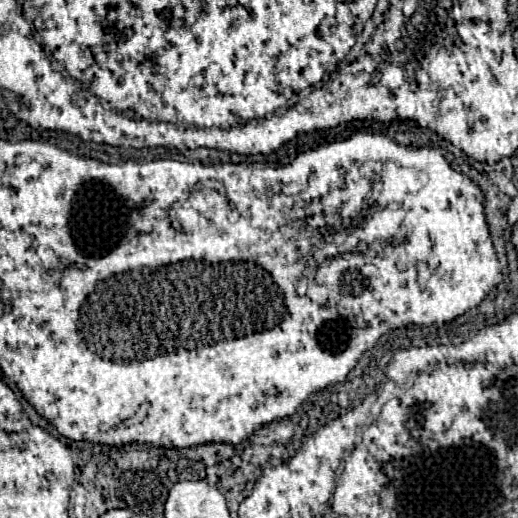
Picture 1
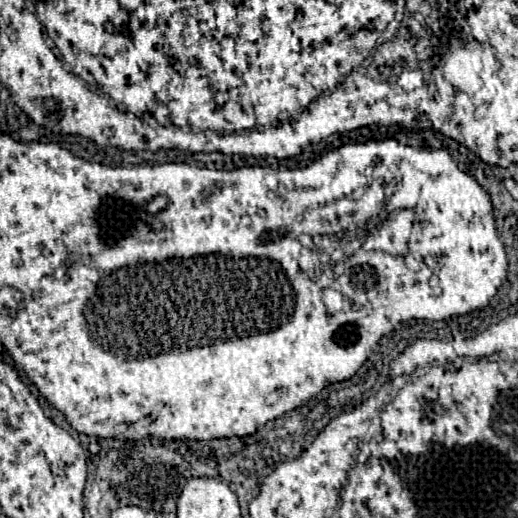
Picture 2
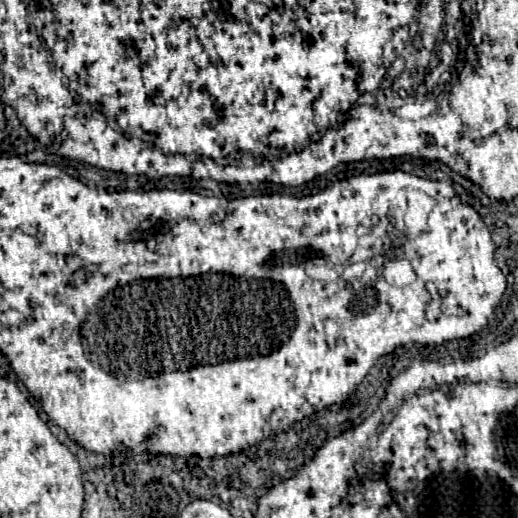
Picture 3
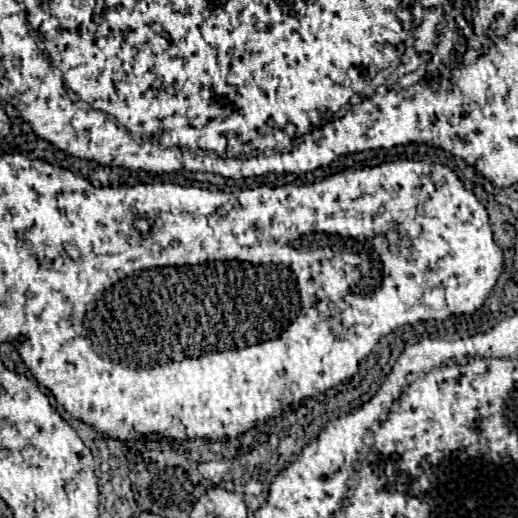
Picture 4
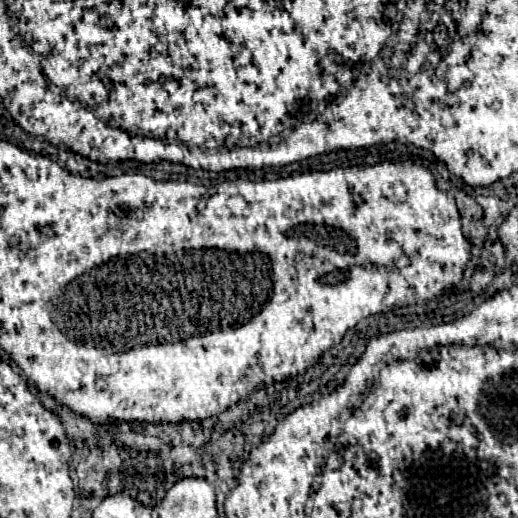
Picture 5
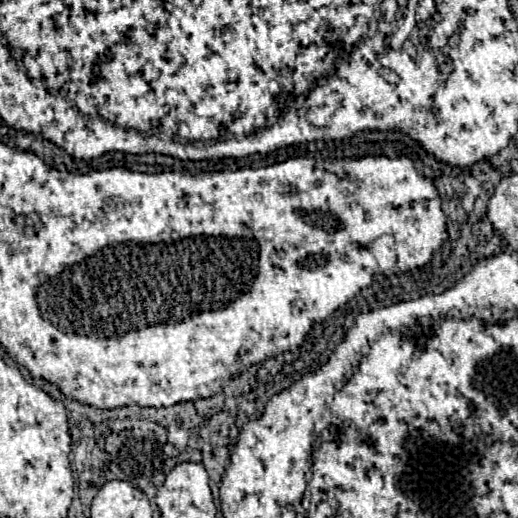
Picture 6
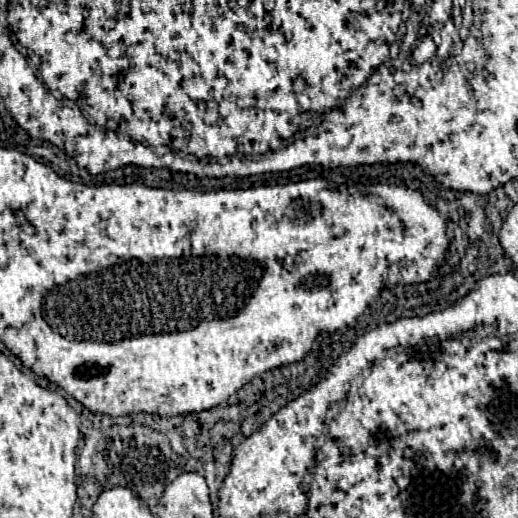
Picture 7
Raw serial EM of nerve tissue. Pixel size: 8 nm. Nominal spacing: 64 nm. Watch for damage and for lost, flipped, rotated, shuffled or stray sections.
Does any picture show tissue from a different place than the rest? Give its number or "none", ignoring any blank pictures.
none

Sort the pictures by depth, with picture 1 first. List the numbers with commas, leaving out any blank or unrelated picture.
1, 2, 3, 4, 5, 6, 7

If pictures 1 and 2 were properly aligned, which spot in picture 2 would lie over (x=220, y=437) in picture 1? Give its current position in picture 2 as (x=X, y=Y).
(x=234, y=436)

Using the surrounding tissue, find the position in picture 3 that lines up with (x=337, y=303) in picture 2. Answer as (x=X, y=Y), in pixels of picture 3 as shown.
(x=339, y=329)

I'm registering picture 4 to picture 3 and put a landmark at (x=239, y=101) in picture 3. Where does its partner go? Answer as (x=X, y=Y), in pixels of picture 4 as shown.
(x=239, y=89)

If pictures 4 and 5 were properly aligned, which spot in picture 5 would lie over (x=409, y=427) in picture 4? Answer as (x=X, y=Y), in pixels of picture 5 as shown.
(x=382, y=419)

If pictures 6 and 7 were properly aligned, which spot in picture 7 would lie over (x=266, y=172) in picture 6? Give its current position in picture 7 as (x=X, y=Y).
(x=280, y=189)

